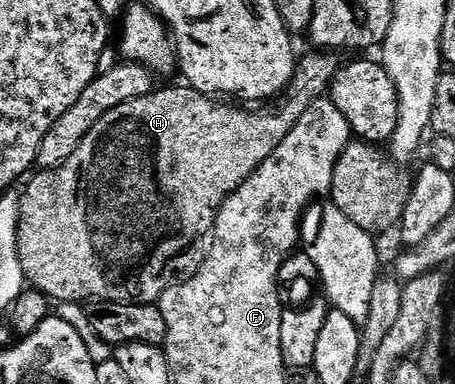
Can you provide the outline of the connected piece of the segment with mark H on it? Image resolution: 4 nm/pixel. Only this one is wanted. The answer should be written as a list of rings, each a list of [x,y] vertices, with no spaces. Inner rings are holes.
[[[333,52],[313,53],[317,54],[309,54],[306,58],[304,55],[298,61],[297,72],[289,81],[289,86],[280,99],[280,102],[282,101],[281,114],[276,114],[273,110],[261,110],[265,108],[240,110],[237,107],[240,105],[237,104],[224,106],[221,103],[224,101],[207,94],[201,94],[188,84],[169,86],[166,90],[154,89],[153,93],[143,96],[139,100],[119,104],[119,108],[107,112],[107,116],[103,116],[103,120],[99,120],[99,124],[95,124],[95,128],[91,128],[91,132],[87,132],[87,136],[83,136],[83,144],[79,144],[79,148],[75,148],[75,156],[71,156],[71,160],[67,160],[55,170],[42,169],[37,172],[41,174],[34,173],[24,183],[24,186],[26,185],[25,191],[20,191],[21,207],[19,208],[19,228],[17,229],[17,251],[19,252],[19,264],[25,273],[26,283],[32,289],[44,294],[46,298],[50,300],[58,298],[61,302],[88,304],[104,300],[106,302],[122,302],[123,304],[139,304],[140,306],[152,306],[160,303],[166,288],[173,285],[174,282],[188,280],[204,262],[206,251],[204,249],[196,250],[196,246],[204,238],[208,239],[212,235],[213,226],[217,223],[217,213],[220,212],[221,205],[225,203],[227,196],[231,196],[231,192],[235,192],[235,188],[239,188],[239,184],[246,182],[259,168],[259,164],[263,164],[263,160],[267,160],[267,156],[271,156],[271,152],[275,152],[275,148],[279,148],[279,144],[283,144],[287,132],[291,132],[291,128],[295,128],[295,124],[299,124],[303,112],[307,112],[307,108],[311,104],[315,104],[315,100],[324,98],[330,93],[333,78],[343,65],[342,59],[337,59],[340,57]]]

